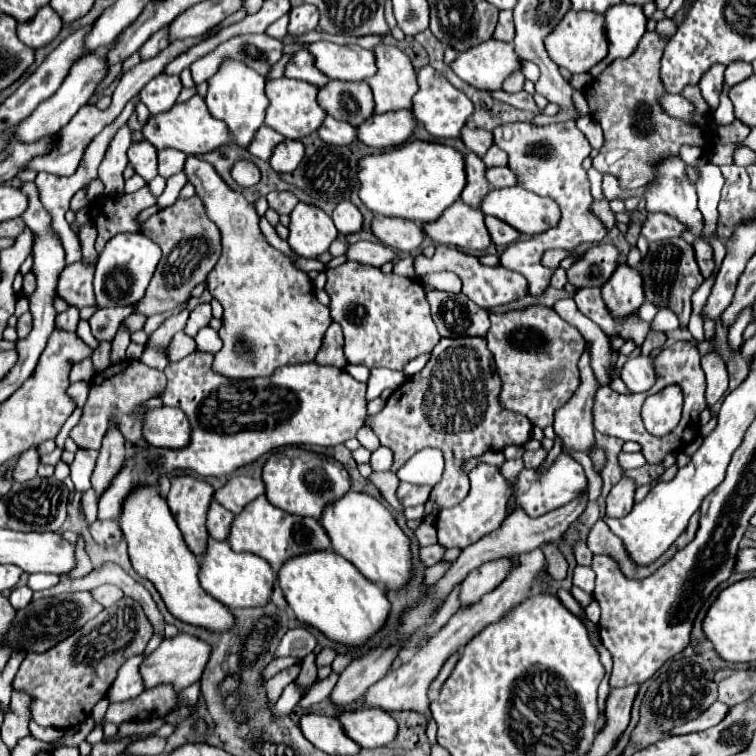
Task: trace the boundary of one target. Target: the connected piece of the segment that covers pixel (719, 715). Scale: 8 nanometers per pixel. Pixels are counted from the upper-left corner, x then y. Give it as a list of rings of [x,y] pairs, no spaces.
[[[714,702],[700,718],[686,722],[684,726],[674,728],[672,732],[674,732],[674,734],[690,734],[690,732],[708,730],[708,728],[716,726],[720,720],[724,720],[724,716],[728,714],[728,710],[730,710],[730,706],[726,706],[726,704],[722,704],[722,702]]]

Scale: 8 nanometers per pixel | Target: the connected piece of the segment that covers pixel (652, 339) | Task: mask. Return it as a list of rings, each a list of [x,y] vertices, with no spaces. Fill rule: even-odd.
[[[650,332],[644,340],[644,344],[640,346],[640,354],[652,354],[654,350],[662,348],[666,342],[666,336],[662,332]]]

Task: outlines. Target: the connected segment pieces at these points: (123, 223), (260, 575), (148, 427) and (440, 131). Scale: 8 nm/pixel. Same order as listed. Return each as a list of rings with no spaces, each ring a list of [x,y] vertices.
[[[148,186],[134,194],[124,194],[118,200],[114,200],[112,196],[100,196],[100,200],[92,200],[88,214],[98,230],[96,250],[102,252],[104,244],[120,232],[142,232],[138,214],[154,204],[156,198],[150,194]]]
[[[214,538],[208,540],[208,548],[204,556],[200,556],[200,586],[226,608],[252,608],[268,602],[274,586],[274,572],[270,564],[256,554],[234,552],[228,542],[218,542]]]
[[[152,408],[144,416],[144,438],[156,448],[184,448],[190,432],[188,418],[180,408]]]
[[[424,66],[422,70],[418,70],[418,92],[414,94],[414,106],[412,106],[412,114],[414,118],[424,124],[424,128],[438,138],[458,138],[462,126],[466,124],[468,116],[472,116],[474,106],[470,102],[470,98],[456,90],[444,76],[440,76],[432,66]]]

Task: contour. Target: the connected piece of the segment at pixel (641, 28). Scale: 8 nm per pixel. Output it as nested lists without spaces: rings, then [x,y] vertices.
[[[620,2],[604,12],[604,20],[608,36],[608,56],[588,70],[592,78],[596,78],[612,60],[630,56],[636,50],[642,34],[646,32],[646,16],[642,14],[640,6]]]

